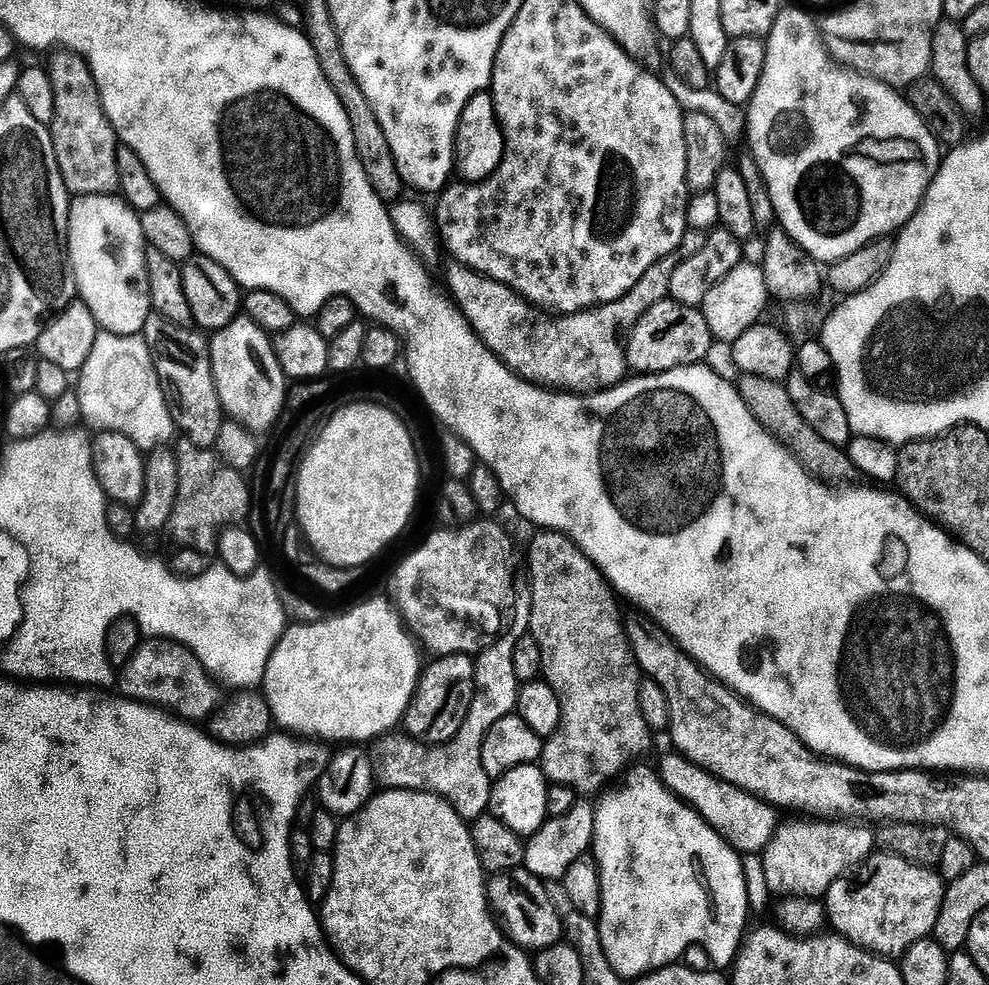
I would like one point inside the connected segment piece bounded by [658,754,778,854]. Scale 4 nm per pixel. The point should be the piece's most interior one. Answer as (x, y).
(746, 822)

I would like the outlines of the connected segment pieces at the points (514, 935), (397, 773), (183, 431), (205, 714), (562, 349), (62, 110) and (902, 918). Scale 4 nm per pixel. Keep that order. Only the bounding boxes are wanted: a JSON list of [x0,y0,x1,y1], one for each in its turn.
[[488,867,565,950],[370,716,493,822],[142,314,226,449],[119,638,221,722],[443,230,701,394],[46,54,120,197],[826,850,946,958]]

